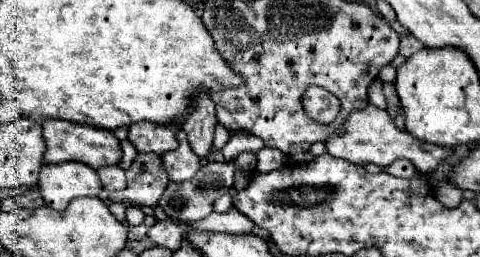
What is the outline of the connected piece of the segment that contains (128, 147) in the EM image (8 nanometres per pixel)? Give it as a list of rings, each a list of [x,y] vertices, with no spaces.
[[[124,140],[124,142],[122,142],[122,160],[120,160],[120,166],[126,170],[126,168],[134,162],[136,156],[138,156],[138,154],[136,154],[136,148],[132,148],[132,142]]]

